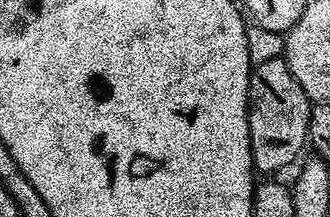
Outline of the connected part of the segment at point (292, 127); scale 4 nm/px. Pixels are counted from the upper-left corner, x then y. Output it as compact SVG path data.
M270 57L255 64L248 79L248 124L250 125L250 145L252 146L252 166L257 172L280 171L288 167L296 158L301 158L300 150L308 143L308 122L312 116L313 102L308 98L302 85L294 81L294 73L286 65L283 57Z

